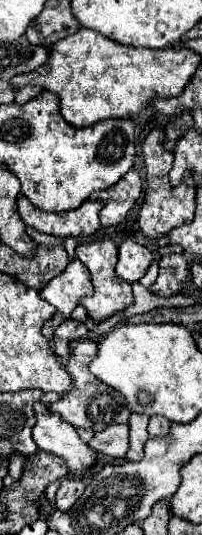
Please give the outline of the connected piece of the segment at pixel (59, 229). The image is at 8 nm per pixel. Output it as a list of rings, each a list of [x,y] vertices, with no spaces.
[[[23,194],[17,200],[19,204],[19,214],[23,222],[39,232],[53,234],[57,238],[67,238],[67,236],[93,236],[99,228],[99,212],[103,208],[101,200],[85,200],[79,208],[67,210],[67,212],[57,212],[49,214],[39,208],[35,208]]]

